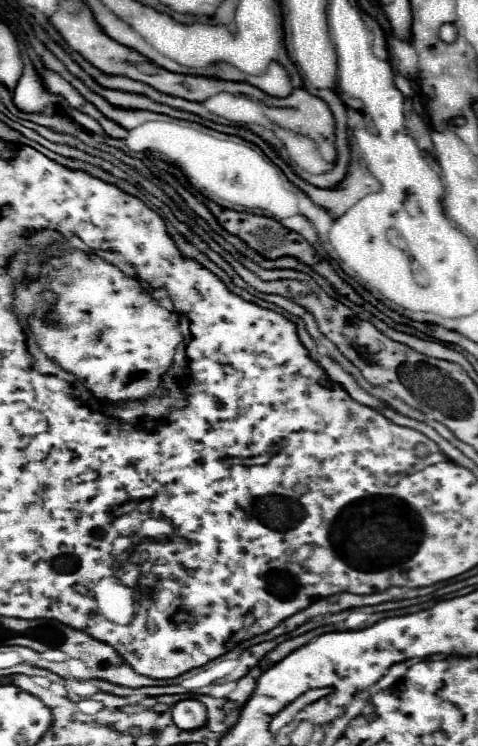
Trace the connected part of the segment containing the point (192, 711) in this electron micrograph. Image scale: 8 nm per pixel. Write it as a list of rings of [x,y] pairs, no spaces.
[[[188,698],[188,700],[178,702],[172,708],[172,718],[174,718],[174,724],[182,730],[202,728],[204,720],[206,720],[206,708],[204,708],[202,702],[198,702],[194,698]]]

